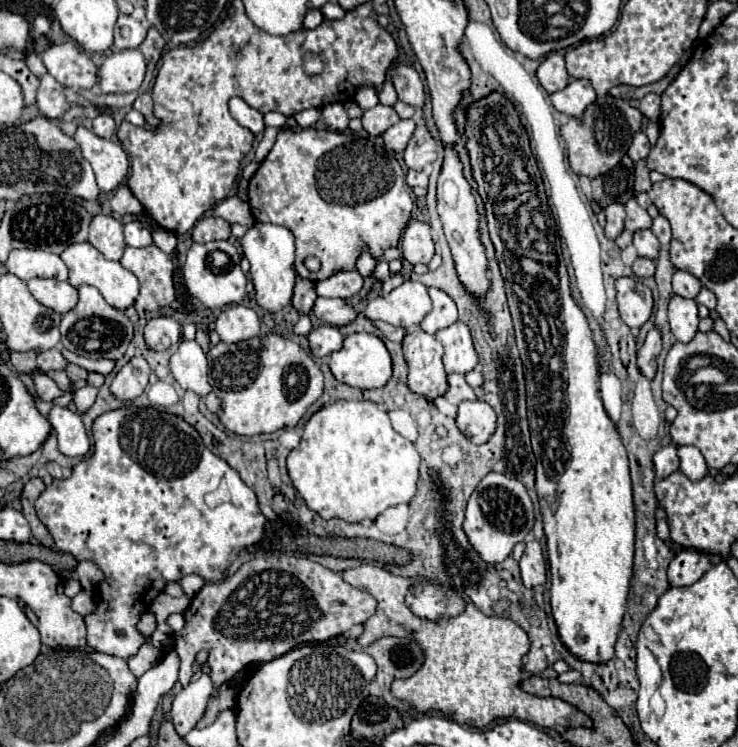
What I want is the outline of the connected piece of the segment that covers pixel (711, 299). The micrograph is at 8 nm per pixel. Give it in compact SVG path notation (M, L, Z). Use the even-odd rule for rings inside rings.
M702 288L702 290L700 290L700 294L696 296L696 302L698 302L698 304L704 304L708 310L714 310L714 308L716 308L716 296L714 296L714 292L710 292L708 288Z

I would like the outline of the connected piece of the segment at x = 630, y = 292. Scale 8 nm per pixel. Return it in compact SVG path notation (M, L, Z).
M620 278L616 282L620 318L630 328L640 328L652 314L652 292L636 278Z

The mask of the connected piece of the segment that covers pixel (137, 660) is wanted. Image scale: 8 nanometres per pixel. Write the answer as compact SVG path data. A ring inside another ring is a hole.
M143 644L142 648L138 650L138 654L128 660L130 672L134 672L134 676L140 678L146 670L150 670L160 660L160 654L162 652L158 648L154 648L152 644Z

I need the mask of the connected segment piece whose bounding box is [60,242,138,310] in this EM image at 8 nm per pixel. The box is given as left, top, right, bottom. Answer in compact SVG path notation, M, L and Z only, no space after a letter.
M82 242L82 244L70 244L70 248L66 248L60 258L64 260L64 264L70 270L70 284L80 288L80 284L88 284L88 286L96 286L100 290L100 294L104 296L104 300L118 308L118 310L126 310L128 306L134 304L136 296L138 296L138 278L126 270L120 262L112 262L106 260L90 242Z

